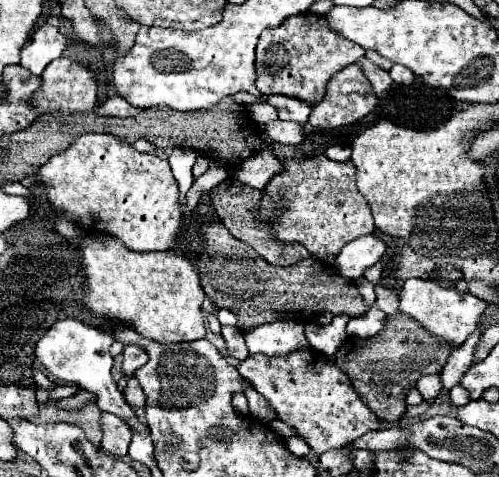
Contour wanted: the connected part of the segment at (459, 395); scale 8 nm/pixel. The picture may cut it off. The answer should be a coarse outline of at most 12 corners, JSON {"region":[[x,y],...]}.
{"region":[[460,386],[450,390],[450,404],[462,406],[470,402]]}

